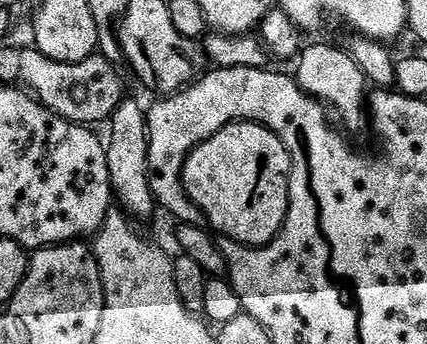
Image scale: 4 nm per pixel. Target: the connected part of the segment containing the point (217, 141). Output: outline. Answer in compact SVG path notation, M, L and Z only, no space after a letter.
M234 122L192 150L183 166L183 186L215 233L259 248L271 245L284 226L290 175L292 158L274 131L257 122Z

